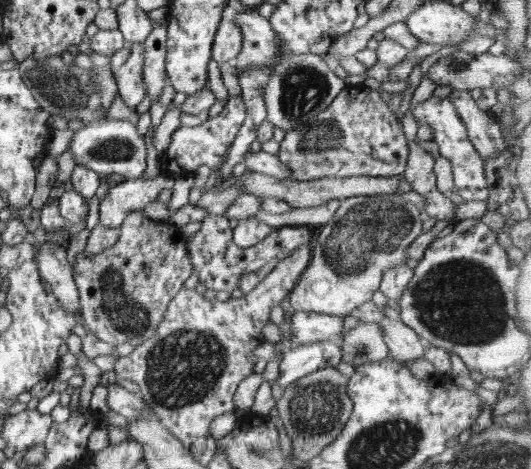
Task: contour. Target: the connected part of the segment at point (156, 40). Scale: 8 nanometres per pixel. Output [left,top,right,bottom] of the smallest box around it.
[143,22,168,102]

